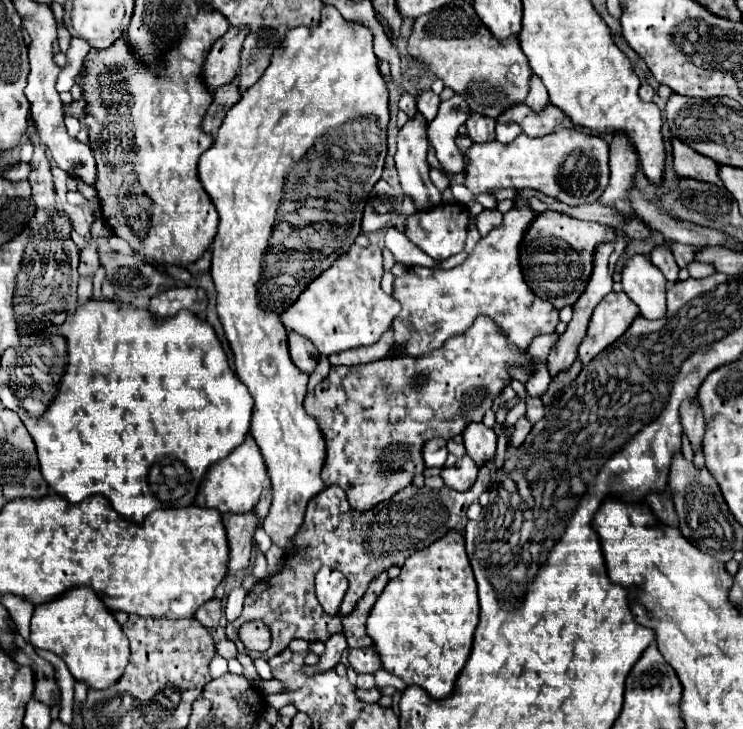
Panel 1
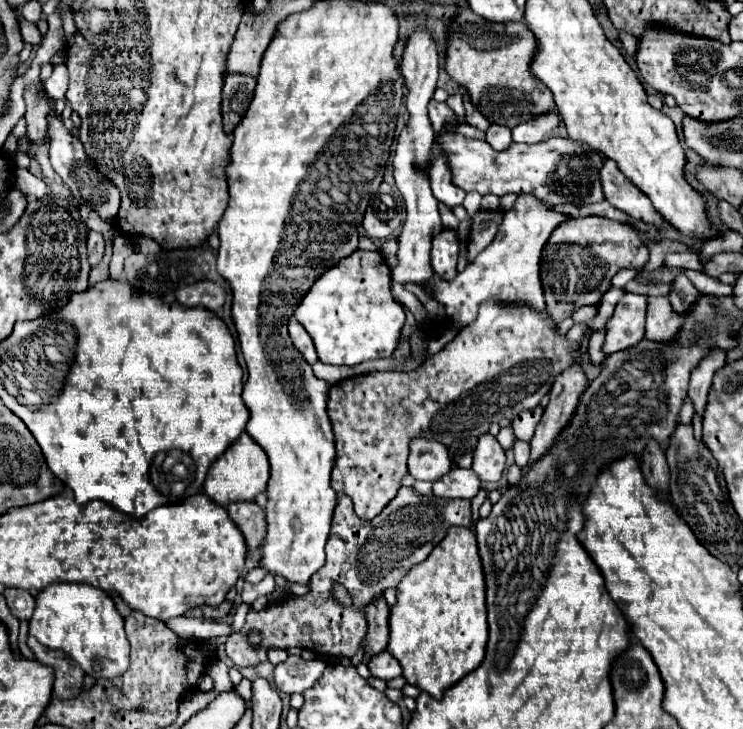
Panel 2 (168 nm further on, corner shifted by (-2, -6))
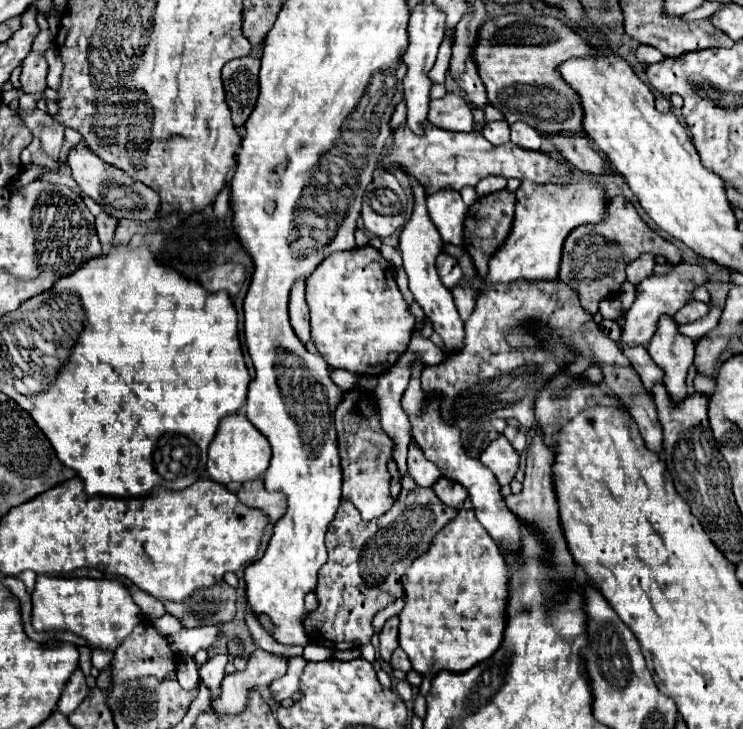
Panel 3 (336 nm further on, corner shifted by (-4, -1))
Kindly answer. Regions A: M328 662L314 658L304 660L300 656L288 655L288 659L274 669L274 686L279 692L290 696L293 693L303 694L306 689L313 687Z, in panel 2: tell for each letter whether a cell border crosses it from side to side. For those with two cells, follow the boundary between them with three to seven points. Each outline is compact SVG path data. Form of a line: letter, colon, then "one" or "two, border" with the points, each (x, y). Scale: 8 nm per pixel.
A: one

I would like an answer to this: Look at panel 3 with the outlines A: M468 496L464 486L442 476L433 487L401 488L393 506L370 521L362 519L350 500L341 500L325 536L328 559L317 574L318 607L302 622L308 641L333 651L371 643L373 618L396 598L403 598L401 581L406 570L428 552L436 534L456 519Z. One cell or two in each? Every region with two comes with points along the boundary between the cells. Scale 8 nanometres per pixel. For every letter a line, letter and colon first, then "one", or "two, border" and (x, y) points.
A: two, border (433, 487), (433, 492), (443, 503), (459, 508)

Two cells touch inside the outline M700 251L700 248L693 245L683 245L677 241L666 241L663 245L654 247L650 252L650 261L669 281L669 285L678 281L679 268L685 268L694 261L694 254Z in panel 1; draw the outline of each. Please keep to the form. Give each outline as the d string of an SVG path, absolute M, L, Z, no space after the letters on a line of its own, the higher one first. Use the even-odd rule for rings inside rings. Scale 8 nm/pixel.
M668 241L664 242L663 245L654 247L650 252L649 258L662 271L664 277L669 281L669 285L678 281L679 268Z
M668 241L678 268L685 268L694 261L694 254L700 251L700 248L693 245L683 245L677 241Z

